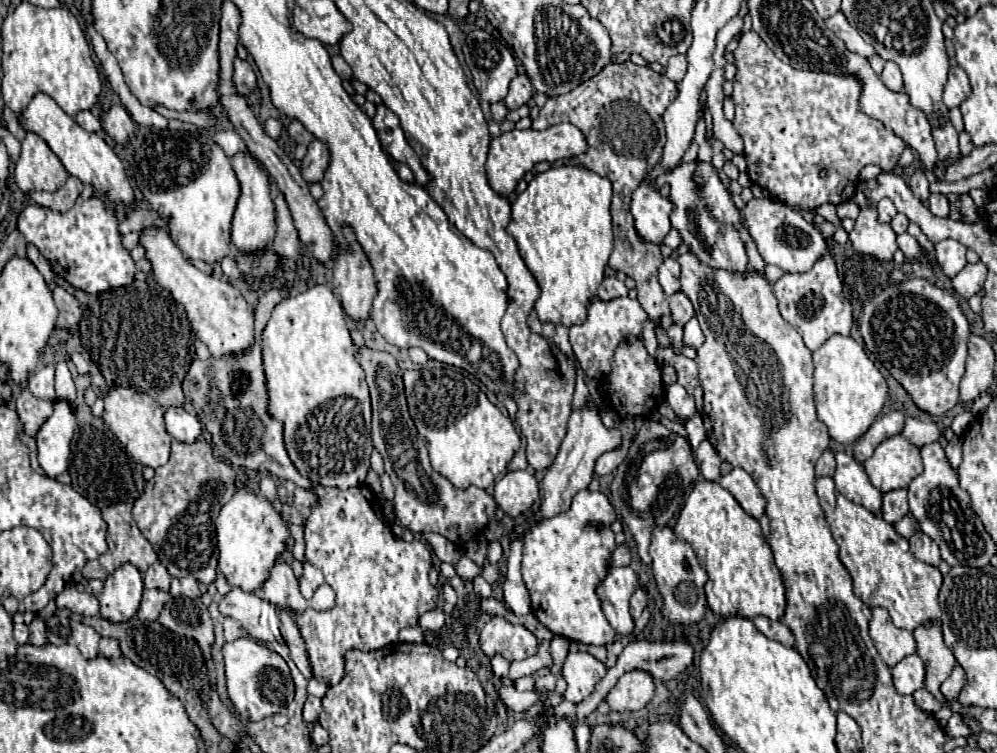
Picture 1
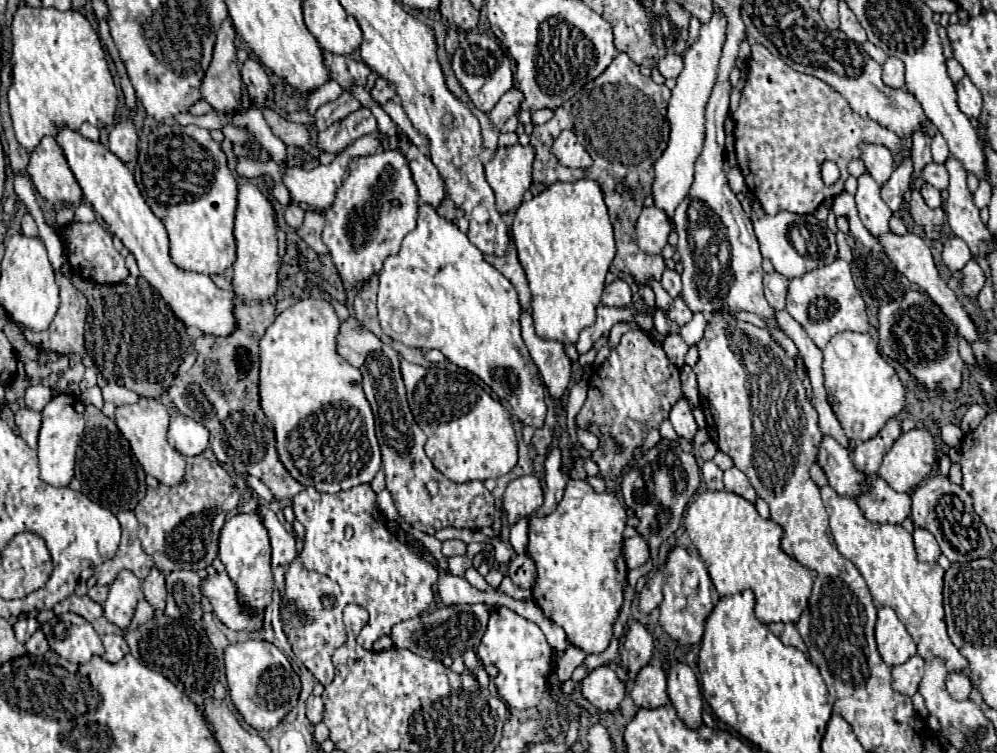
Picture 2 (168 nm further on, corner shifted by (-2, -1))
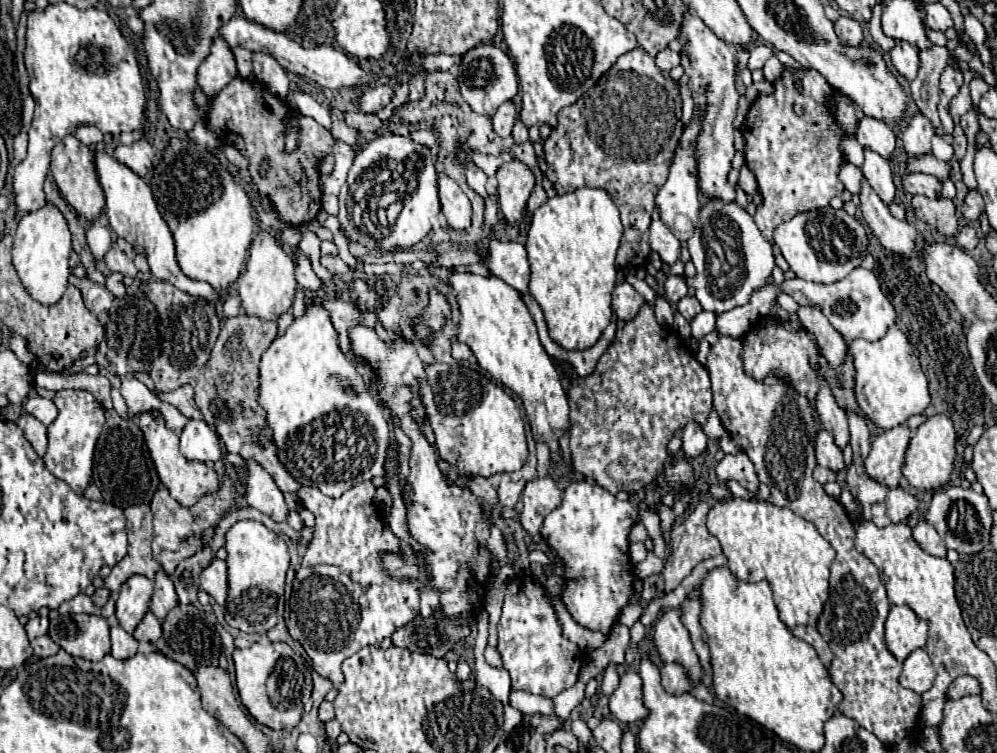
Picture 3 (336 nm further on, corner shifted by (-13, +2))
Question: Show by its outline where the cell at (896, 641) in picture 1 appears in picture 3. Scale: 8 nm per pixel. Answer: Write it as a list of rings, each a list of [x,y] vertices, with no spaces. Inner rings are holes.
[[[893,605],[885,621],[885,641],[897,661],[905,661],[915,649],[925,647],[927,621],[919,619],[911,607]]]

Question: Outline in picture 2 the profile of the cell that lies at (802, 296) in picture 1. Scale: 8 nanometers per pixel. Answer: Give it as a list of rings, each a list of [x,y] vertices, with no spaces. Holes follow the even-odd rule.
[[[840,256],[828,266],[816,268],[799,278],[792,278],[788,286],[785,310],[806,330],[806,334],[818,348],[824,348],[828,340],[838,332],[868,330],[866,304],[854,286],[848,262]]]

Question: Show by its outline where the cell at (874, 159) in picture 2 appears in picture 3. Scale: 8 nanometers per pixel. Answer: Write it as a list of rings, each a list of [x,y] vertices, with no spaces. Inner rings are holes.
[[[867,115],[863,119],[859,119],[859,127],[855,131],[855,137],[863,147],[877,151],[885,159],[889,159],[895,149],[895,135],[887,127],[887,123],[867,117]]]

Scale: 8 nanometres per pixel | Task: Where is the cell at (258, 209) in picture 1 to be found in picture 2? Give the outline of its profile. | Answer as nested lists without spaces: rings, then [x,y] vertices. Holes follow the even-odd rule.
[[[256,184],[238,186],[238,208],[236,208],[236,262],[232,286],[238,298],[244,300],[268,300],[276,294],[278,286],[278,236],[276,236],[276,210],[270,204],[268,196]]]

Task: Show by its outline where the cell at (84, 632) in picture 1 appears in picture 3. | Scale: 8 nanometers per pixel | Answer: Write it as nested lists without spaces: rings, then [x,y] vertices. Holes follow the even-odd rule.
[[[63,615],[51,619],[49,637],[71,657],[101,661],[111,651],[109,625],[99,615]]]

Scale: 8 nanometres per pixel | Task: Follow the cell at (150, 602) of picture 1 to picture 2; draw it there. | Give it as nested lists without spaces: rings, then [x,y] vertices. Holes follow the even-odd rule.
[[[140,600],[138,606],[136,606],[136,612],[134,612],[134,618],[132,618],[132,624],[130,624],[130,626],[132,626],[132,628],[138,628],[140,624],[152,620],[154,614],[156,614],[156,610],[152,610],[152,606],[148,606],[146,600]]]

